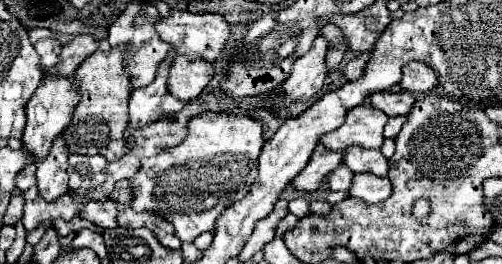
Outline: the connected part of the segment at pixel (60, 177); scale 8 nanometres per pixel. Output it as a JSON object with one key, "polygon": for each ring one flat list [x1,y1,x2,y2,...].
{"polygon":[[62,137,54,139,54,145,46,159,36,161,36,179,38,179,38,195,44,201,54,201,60,195,70,193,68,187,68,151]]}

